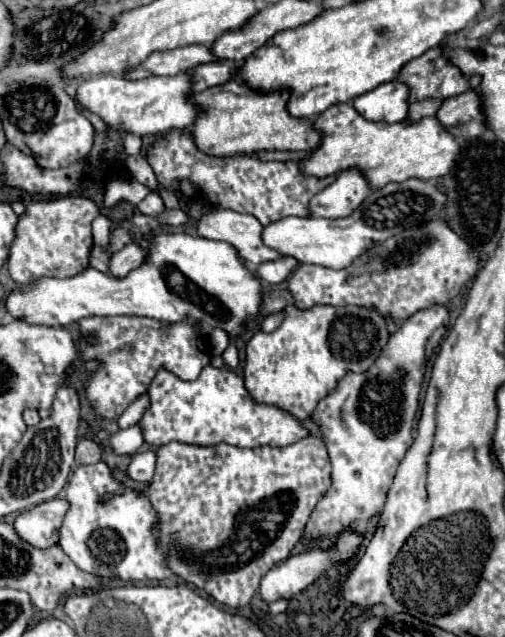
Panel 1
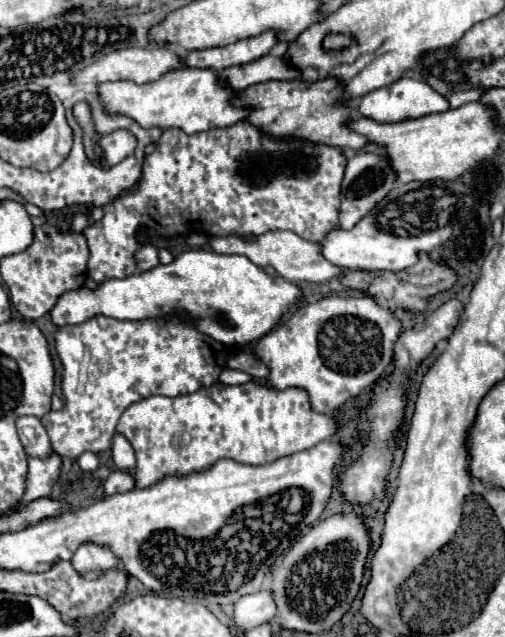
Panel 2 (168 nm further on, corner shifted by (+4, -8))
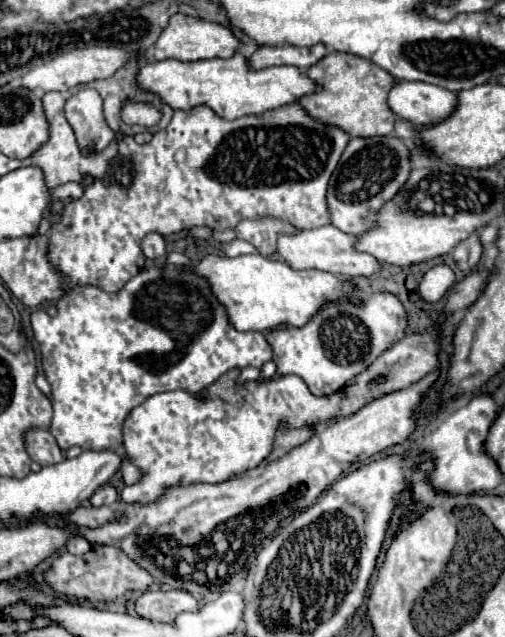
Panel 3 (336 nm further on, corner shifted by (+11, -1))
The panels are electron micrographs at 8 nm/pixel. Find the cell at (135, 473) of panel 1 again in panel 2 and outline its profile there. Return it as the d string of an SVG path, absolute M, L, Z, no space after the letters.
M113 471L109 475L109 479L103 483L103 495L115 495L115 493L127 493L135 487L135 479L131 473L125 471Z

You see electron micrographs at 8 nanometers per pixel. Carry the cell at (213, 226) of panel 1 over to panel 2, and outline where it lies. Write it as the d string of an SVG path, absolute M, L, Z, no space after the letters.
M269 231L261 237L257 237L253 243L243 241L241 237L229 235L229 237L213 237L209 241L209 245L213 247L213 251L217 253L225 253L225 255L245 255L247 259L251 259L255 265L259 267L275 267L277 275L281 275L287 281L311 281L311 283L327 283L335 277L341 277L345 273L343 267L337 267L333 263L329 263L323 253L321 253L321 245L315 241L307 241L291 231Z

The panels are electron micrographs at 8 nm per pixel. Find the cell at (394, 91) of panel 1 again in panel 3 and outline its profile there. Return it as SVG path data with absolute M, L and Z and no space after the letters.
M396 80L396 88L388 92L388 108L398 118L410 120L412 124L432 124L438 120L444 120L452 114L456 106L456 94L448 92L446 88L434 86L434 84L420 84L420 82L408 82L408 80Z

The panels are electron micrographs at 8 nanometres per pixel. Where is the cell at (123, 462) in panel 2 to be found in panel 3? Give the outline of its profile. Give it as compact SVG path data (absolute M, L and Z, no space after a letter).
M124 460L120 470L122 470L122 478L126 484L136 484L140 480L140 470L136 466L132 466L128 460Z

